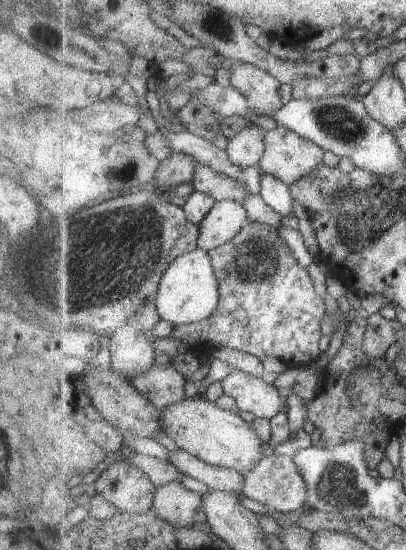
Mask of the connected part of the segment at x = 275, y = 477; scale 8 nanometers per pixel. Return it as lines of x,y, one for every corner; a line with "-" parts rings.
287,455
266,456
259,460
253,468
243,470
243,490
241,493
247,498
256,500
259,504
269,506
276,512
291,512
291,510
301,510
305,507
307,496
309,496
309,486
299,472
295,464
294,457

